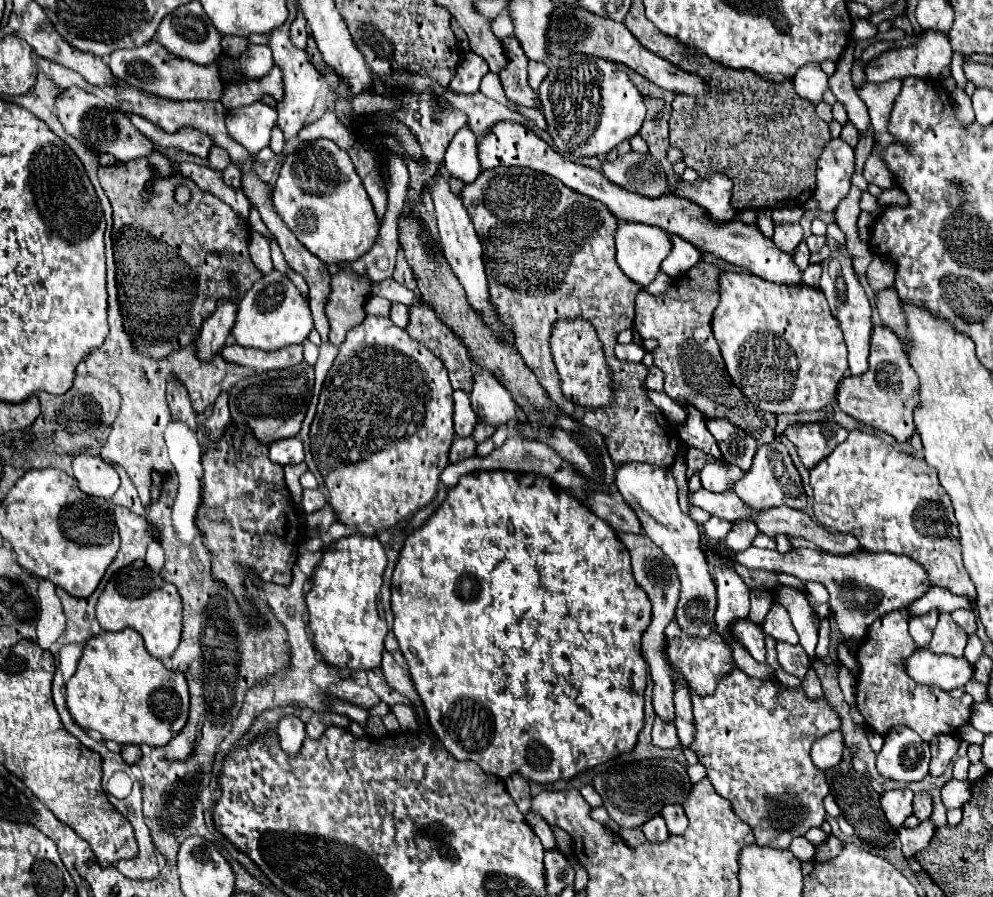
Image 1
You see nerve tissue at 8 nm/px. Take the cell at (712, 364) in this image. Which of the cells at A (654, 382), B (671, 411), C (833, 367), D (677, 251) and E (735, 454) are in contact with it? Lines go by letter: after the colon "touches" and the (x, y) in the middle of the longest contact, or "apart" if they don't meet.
A: touches (663, 375)
B: touches (671, 398)
C: touches (723, 359)
D: touches (689, 269)
E: touches (737, 426)

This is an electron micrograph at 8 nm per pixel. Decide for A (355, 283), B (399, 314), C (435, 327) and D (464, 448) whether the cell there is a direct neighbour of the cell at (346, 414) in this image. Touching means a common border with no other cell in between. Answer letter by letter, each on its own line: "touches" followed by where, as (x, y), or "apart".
A: touches (351, 328)
B: touches (395, 323)
C: touches (433, 354)
D: touches (449, 449)

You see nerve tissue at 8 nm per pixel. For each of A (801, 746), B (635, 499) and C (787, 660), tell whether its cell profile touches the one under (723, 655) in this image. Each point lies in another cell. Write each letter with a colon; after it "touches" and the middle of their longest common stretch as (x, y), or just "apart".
A: touches (715, 687)
B: touches (689, 634)
C: apart

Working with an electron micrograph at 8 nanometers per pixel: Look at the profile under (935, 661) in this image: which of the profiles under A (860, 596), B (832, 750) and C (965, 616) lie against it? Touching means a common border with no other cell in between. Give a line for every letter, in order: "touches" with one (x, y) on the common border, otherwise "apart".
A: apart
B: apart
C: apart

